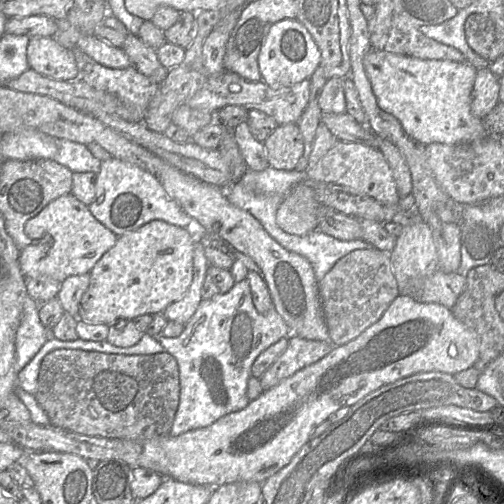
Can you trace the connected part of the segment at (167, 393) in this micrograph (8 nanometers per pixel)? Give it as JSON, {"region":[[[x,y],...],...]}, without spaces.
{"region":[[[57,349],[41,362],[34,396],[55,427],[86,436],[143,441],[169,434],[179,394],[178,364],[168,352],[122,355]]]}

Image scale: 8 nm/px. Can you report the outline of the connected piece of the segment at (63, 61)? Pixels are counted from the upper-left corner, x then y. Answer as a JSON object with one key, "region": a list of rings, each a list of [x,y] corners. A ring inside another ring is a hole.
{"region":[[[32,37],[27,46],[29,68],[60,81],[73,81],[80,77],[74,50],[62,46],[54,37]]]}

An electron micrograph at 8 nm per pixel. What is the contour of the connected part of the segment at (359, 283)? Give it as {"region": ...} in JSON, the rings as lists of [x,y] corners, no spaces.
{"region":[[[370,247],[354,250],[340,258],[319,282],[319,296],[331,343],[341,346],[358,337],[382,317],[398,295],[389,253]]]}

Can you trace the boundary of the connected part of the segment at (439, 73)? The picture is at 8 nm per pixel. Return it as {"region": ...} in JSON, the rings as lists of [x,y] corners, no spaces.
{"region":[[[371,49],[365,55],[363,65],[379,107],[397,118],[404,131],[417,142],[425,146],[431,143],[458,144],[488,136],[483,120],[471,112],[470,95],[477,73],[471,64],[451,60],[423,60]]]}

